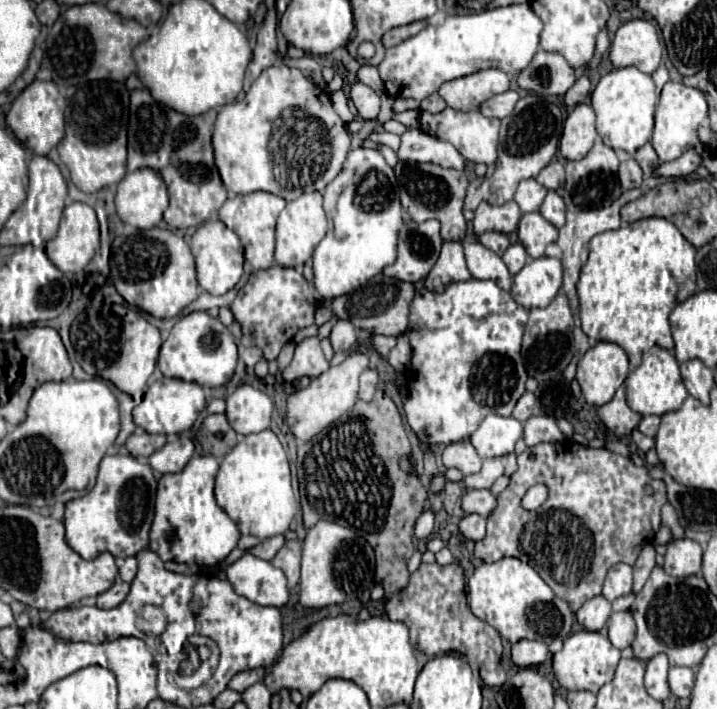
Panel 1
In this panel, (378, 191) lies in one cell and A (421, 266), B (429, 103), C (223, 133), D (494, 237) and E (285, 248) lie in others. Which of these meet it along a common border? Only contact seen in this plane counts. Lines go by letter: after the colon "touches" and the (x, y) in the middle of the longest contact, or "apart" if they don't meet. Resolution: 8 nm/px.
A: touches (397, 247)
B: apart
C: touches (340, 170)
D: apart
E: touches (322, 238)

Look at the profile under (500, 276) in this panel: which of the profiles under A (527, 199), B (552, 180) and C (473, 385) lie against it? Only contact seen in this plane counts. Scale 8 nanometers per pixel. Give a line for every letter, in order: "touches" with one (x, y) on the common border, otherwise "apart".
A: apart
B: apart
C: touches (492, 281)

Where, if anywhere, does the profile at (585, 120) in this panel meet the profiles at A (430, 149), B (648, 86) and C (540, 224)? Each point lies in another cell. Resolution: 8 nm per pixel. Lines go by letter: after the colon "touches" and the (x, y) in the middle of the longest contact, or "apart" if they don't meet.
A: apart
B: touches (595, 119)
C: apart

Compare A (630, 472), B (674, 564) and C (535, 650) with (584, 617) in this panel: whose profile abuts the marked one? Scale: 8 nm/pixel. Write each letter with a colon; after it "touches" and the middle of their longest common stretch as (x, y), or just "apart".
A: touches (586, 600)
B: apart
C: apart

